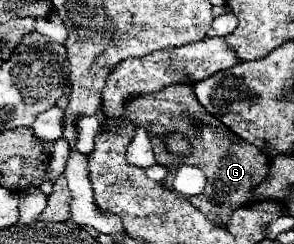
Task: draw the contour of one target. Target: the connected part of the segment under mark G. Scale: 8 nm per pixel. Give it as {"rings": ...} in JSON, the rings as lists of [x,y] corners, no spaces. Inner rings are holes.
{"rings":[[[185,84],[167,86],[165,90],[149,96],[139,96],[125,106],[125,118],[131,120],[135,126],[147,128],[151,134],[151,144],[157,163],[165,162],[171,168],[177,168],[181,164],[191,164],[203,170],[207,178],[207,186],[199,196],[191,196],[191,204],[203,212],[215,226],[227,226],[231,214],[245,206],[251,200],[251,192],[259,182],[267,178],[269,172],[269,160],[259,148],[253,144],[247,144],[239,136],[235,136],[227,126],[223,126],[217,118],[213,118],[205,108],[197,102],[193,88]],[[157,112],[157,118],[153,118]],[[171,132],[181,132],[191,140],[191,156],[171,156],[164,146],[165,136]]]}

